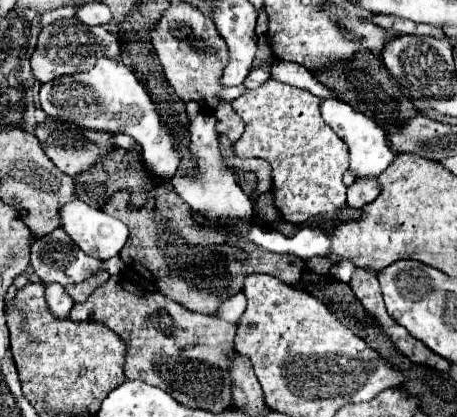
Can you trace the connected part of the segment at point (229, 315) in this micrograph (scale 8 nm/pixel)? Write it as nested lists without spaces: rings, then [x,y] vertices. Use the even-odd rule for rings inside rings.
[[[236,293],[232,297],[228,297],[224,303],[220,303],[216,315],[220,319],[226,319],[226,321],[232,321],[232,323],[238,323],[238,319],[242,317],[242,313],[246,311],[246,297],[244,293]]]

